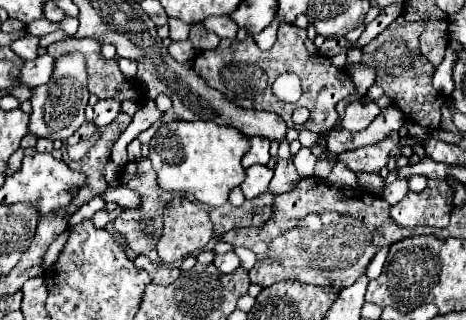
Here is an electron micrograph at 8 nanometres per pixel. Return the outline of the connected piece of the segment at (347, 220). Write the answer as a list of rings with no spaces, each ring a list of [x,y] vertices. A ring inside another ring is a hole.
[[[306,177],[290,193],[276,195],[272,217],[261,227],[232,229],[220,235],[222,241],[248,247],[256,253],[256,265],[250,269],[252,283],[270,287],[276,281],[298,279],[310,285],[334,285],[336,289],[344,289],[366,271],[380,247],[400,241],[400,227],[390,221],[390,205],[384,203],[384,199],[368,193],[352,199],[346,197],[344,191],[318,181],[322,179]],[[302,213],[308,213],[310,219],[304,221]],[[258,237],[261,243],[256,243]]]

